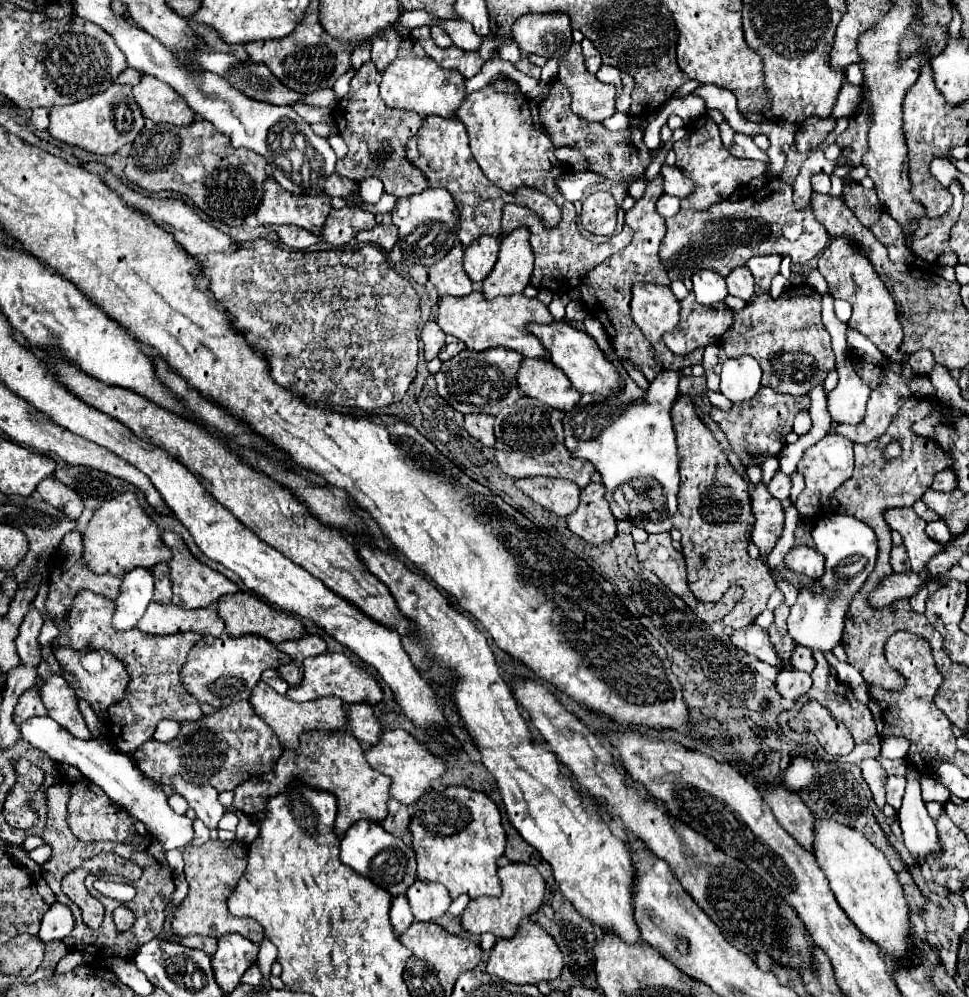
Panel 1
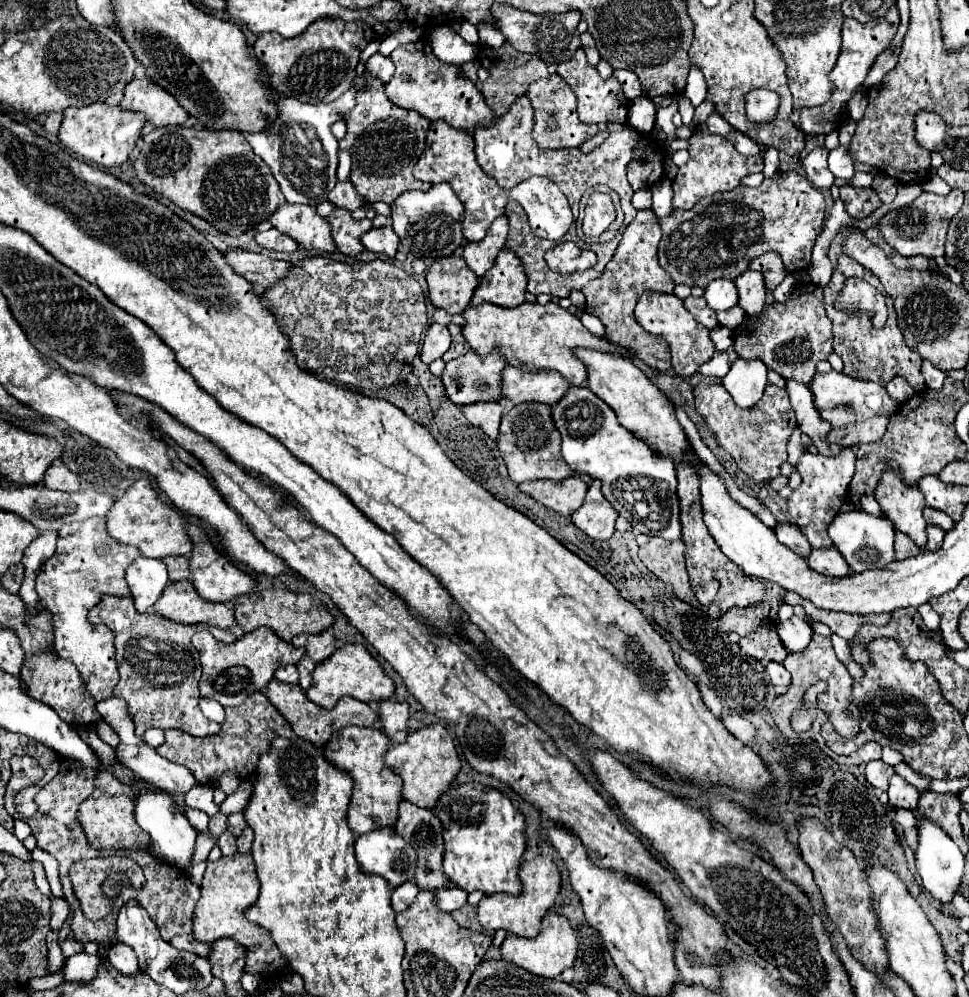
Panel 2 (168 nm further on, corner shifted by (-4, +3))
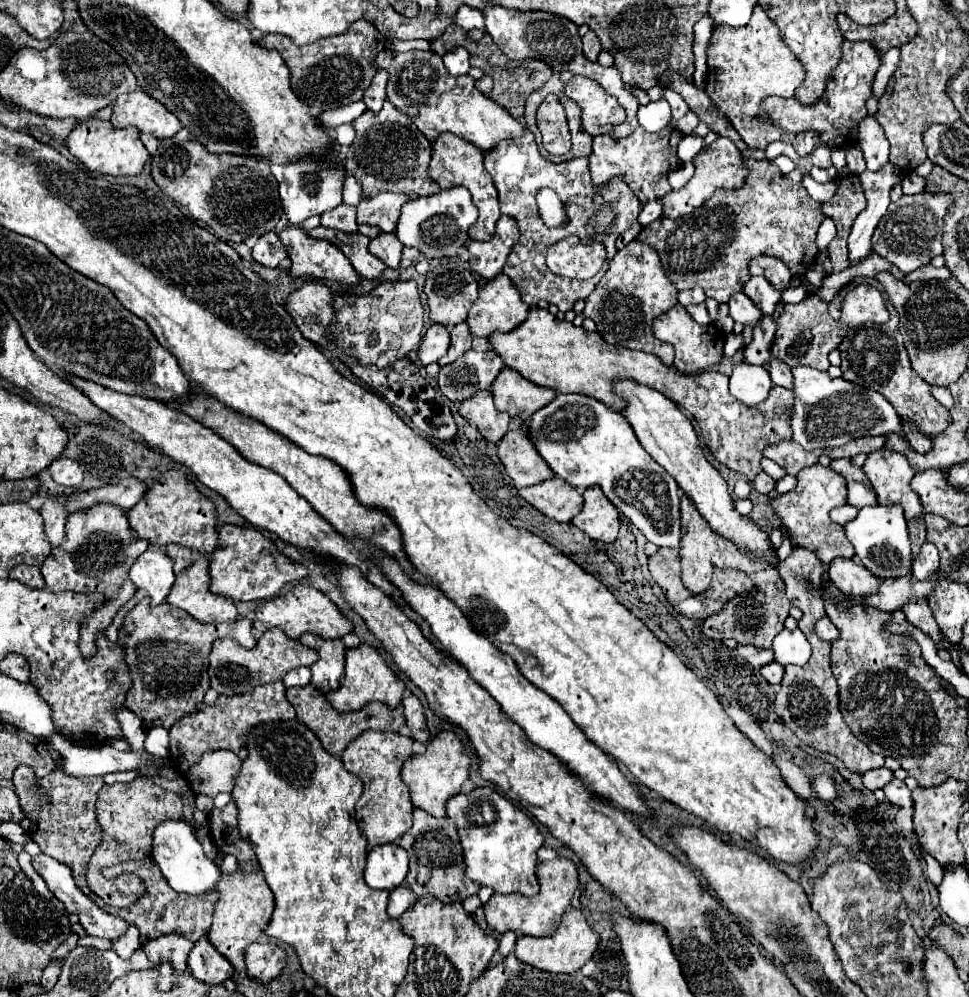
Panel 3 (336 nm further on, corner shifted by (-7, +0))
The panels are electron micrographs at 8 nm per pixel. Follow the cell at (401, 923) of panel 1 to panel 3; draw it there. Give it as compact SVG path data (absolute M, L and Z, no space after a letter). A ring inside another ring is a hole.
M400 885L396 887L396 891L390 891L390 903L388 903L388 915L392 919L398 919L406 909L410 909L416 903L416 895L406 887Z

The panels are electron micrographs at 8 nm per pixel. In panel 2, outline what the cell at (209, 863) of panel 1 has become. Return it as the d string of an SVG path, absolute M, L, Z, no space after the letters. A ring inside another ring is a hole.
M235 852L231 856L221 856L217 862L207 862L207 870L201 884L201 898L193 912L193 936L201 942L215 942L223 936L235 938L241 946L247 948L245 972L261 974L263 978L273 978L273 976L279 978L287 966L287 960L279 952L271 934L243 916L245 908L249 908L249 904L257 900L257 892L259 892L259 880L255 874L251 852L245 854Z

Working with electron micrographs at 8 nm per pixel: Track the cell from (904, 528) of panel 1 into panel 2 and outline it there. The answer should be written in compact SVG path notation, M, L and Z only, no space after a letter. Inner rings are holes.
M889 464L889 472L885 478L881 478L875 498L895 528L907 534L923 550L927 544L927 522L923 518L925 498L921 496L919 488L909 488L903 484L901 476L895 470L895 464Z

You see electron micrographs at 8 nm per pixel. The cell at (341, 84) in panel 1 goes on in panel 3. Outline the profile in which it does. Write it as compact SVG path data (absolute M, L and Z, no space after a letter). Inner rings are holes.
M460 7L454 19L456 25L464 27L466 31L470 29L484 29L484 15L472 7Z

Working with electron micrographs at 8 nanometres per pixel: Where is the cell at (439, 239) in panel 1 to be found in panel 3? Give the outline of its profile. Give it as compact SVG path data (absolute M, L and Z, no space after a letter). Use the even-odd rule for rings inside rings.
M452 187L444 189L436 195L428 197L418 197L412 203L406 203L402 207L402 215L396 227L398 239L408 245L416 247L430 259L440 259L440 257L452 257L458 253L458 249L466 243L468 239L468 227L478 219L478 209L472 203L472 195L464 187Z

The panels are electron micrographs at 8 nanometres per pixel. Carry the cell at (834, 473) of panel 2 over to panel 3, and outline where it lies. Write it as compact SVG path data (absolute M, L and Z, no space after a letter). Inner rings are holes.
M812 465L802 469L796 475L796 487L788 493L776 495L770 505L774 509L774 513L782 519L782 523L792 531L794 543L800 547L810 549L824 565L830 565L832 559L836 557L844 557L844 559L852 559L854 557L854 547L850 545L850 541L844 535L844 527L838 523L832 523L832 519L828 517L830 509L836 505L846 505L846 479L832 471L830 467L822 467L822 465Z

